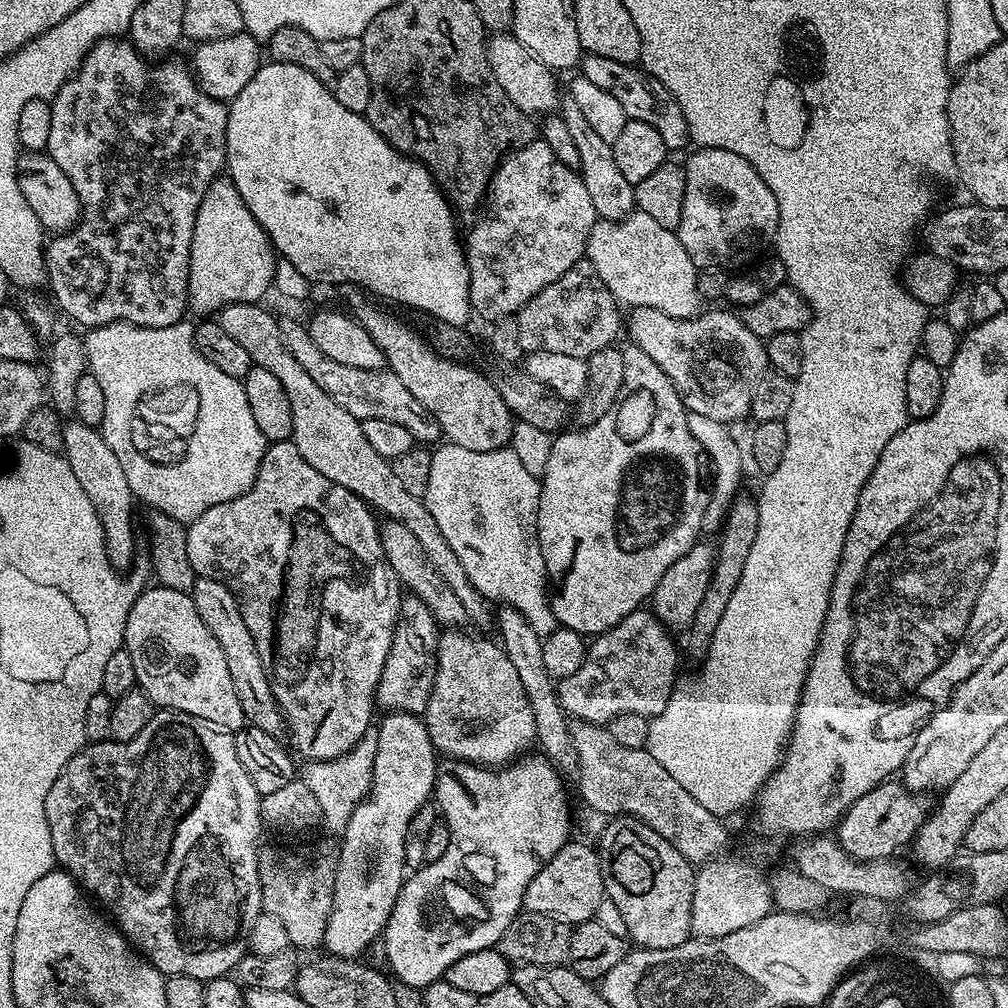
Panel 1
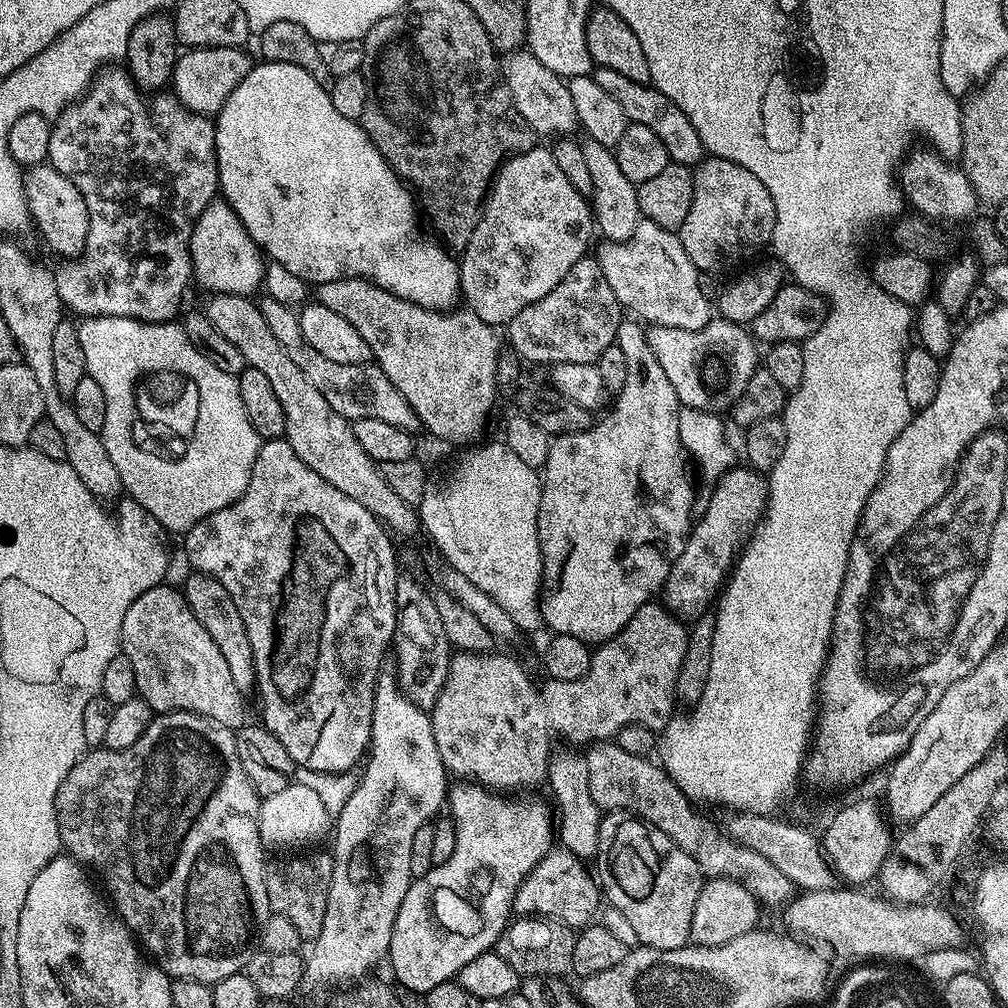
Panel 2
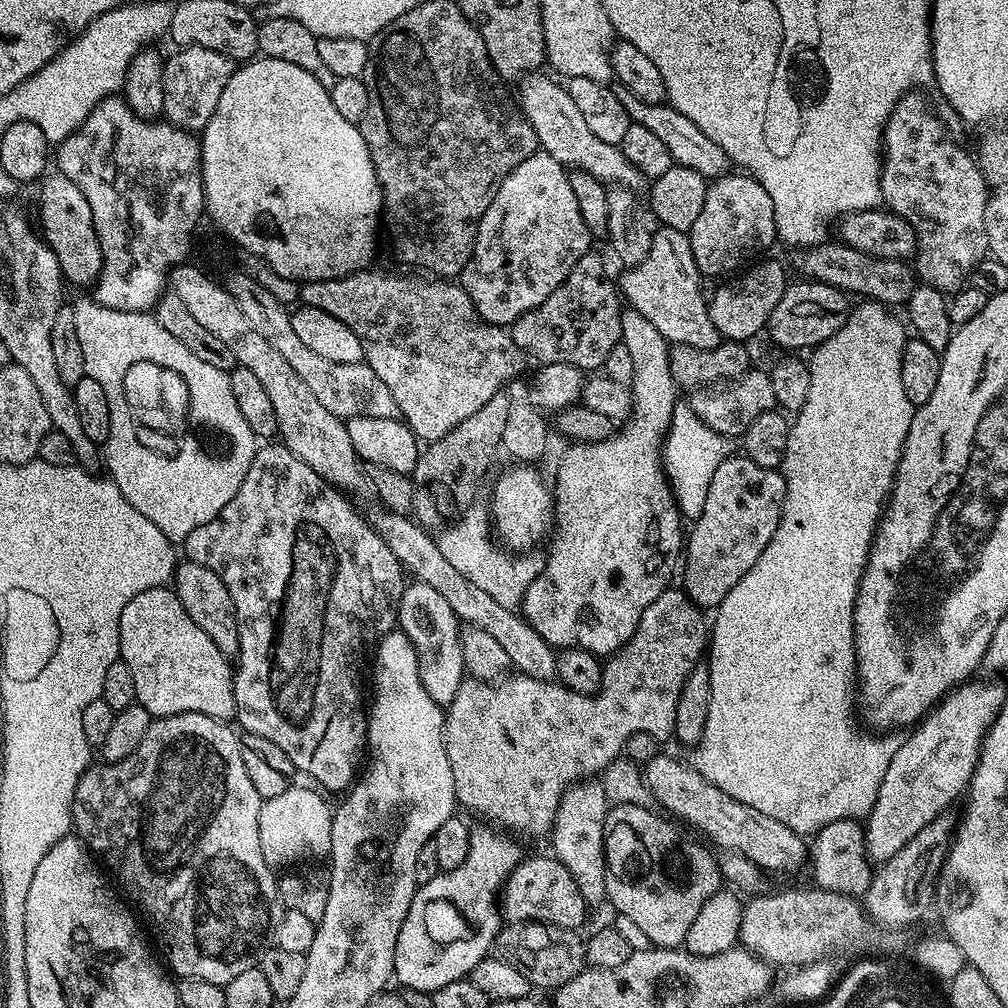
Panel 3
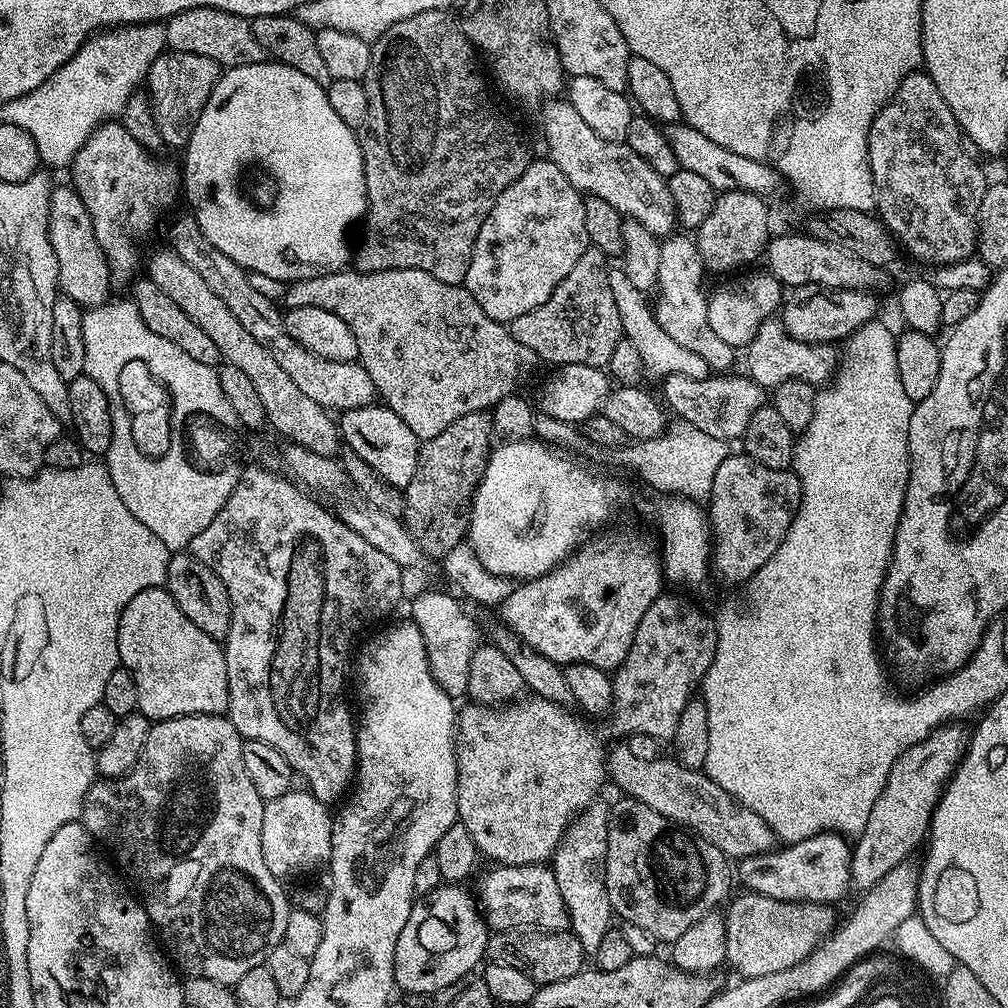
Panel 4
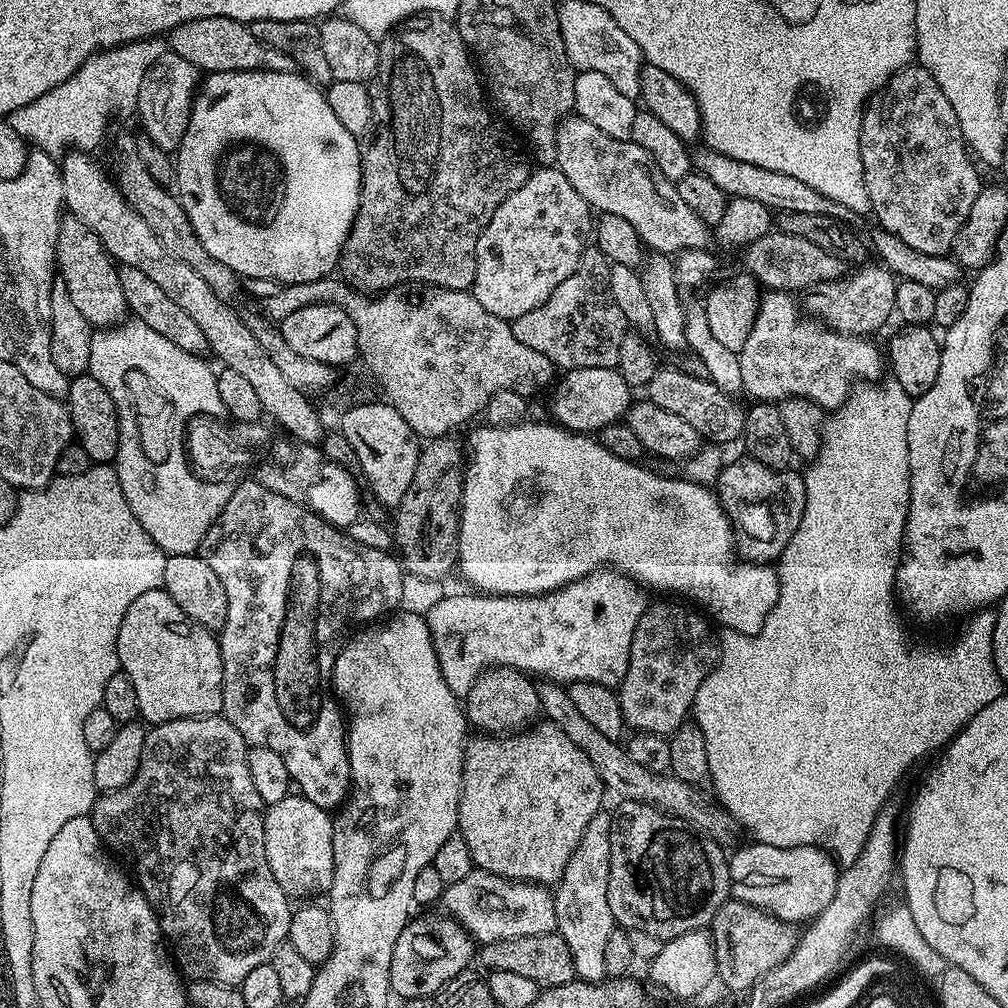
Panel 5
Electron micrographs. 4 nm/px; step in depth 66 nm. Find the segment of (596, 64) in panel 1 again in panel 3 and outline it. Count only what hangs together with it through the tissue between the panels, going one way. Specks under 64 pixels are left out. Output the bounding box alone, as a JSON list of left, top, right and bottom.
[615,87,730,178]

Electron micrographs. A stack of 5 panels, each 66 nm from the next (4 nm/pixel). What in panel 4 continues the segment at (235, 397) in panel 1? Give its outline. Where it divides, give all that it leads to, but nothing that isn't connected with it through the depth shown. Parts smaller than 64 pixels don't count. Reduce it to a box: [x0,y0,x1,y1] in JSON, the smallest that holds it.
[82,298,235,549]

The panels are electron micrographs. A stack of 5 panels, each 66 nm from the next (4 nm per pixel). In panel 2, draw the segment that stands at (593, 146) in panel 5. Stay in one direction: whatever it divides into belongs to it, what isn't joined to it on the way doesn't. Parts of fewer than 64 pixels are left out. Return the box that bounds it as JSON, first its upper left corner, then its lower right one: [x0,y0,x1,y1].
[502,50,577,138]

